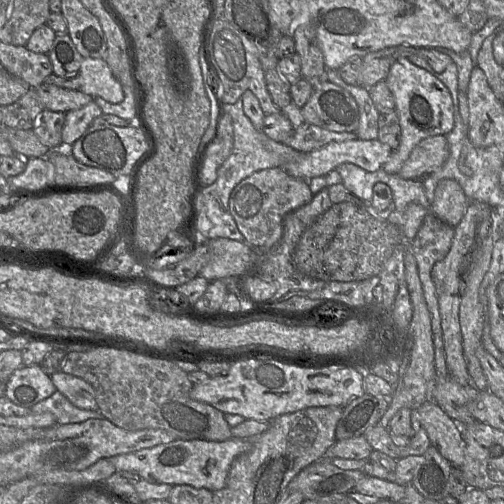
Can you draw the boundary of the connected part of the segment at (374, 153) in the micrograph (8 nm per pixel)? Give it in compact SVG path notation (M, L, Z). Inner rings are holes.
M348 140L343 142L330 142L326 146L309 152L299 154L294 160L286 163L281 168L290 176L302 180L310 180L315 177L326 175L335 170L339 165L352 163L367 172L376 172L388 161L392 149L379 140Z

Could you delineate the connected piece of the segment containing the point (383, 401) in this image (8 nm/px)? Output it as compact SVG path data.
M363 394L342 407L335 429L336 440L358 437L379 423L389 406L389 398Z

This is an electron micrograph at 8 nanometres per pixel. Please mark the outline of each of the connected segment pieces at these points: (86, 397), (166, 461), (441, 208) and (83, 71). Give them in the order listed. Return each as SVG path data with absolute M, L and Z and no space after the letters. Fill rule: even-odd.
M62 371L54 373L50 378L57 391L62 393L74 406L98 411L95 391L88 382Z
M231 437L225 441L176 439L167 444L159 444L136 452L109 457L116 471L136 473L143 479L157 484L189 485L211 492L225 487L232 461L252 447L253 439Z
M442 179L435 188L430 213L443 223L456 227L462 220L469 202L458 182Z
M83 58L79 70L80 90L94 97L101 97L112 104L124 99L121 83L115 78L111 68L102 58Z

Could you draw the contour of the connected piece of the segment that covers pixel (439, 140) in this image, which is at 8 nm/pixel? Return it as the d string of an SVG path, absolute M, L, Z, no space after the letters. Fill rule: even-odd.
M441 135L428 137L413 148L397 175L405 180L428 175L439 169L448 157L446 137Z

